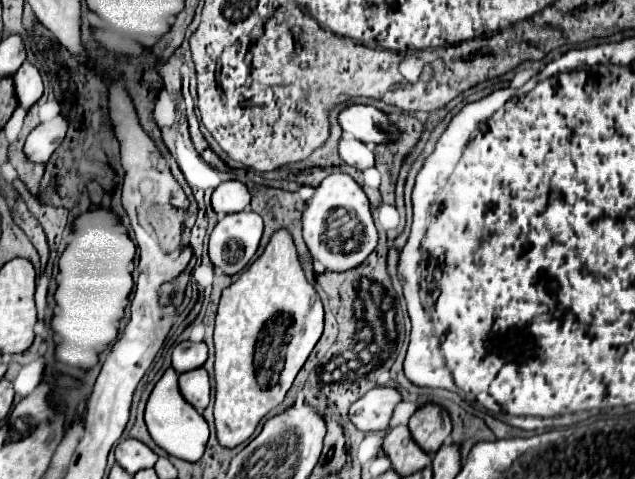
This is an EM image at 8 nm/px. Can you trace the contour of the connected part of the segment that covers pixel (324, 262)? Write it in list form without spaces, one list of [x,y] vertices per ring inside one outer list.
[[[331,174],[321,182],[319,188],[315,188],[315,194],[303,212],[303,238],[311,252],[317,274],[347,272],[365,262],[367,256],[377,248],[379,236],[373,224],[367,194],[351,176]]]

